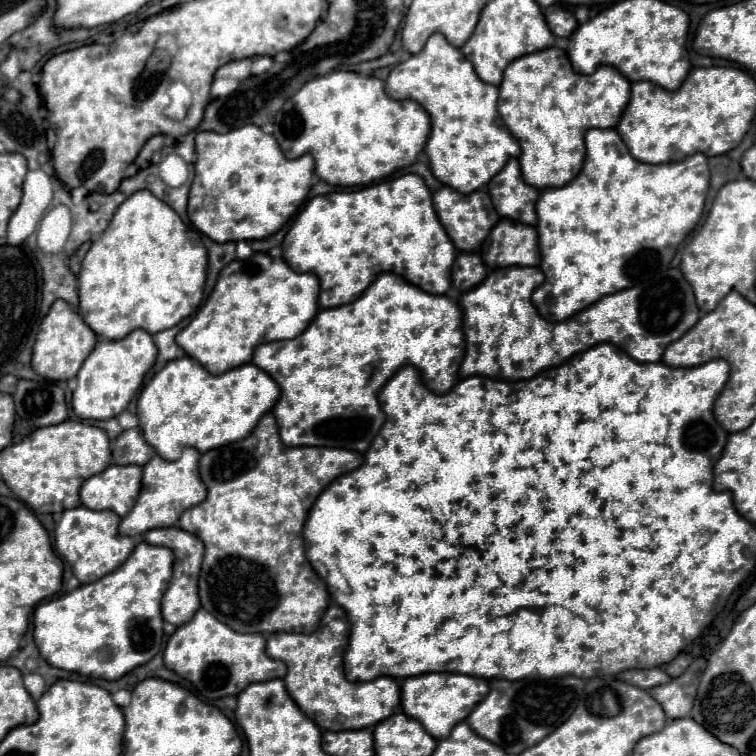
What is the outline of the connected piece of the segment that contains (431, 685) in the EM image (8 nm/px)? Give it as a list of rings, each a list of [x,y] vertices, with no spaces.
[[[422,674],[412,676],[402,682],[402,710],[408,712],[414,720],[420,720],[424,724],[424,730],[430,736],[436,736],[436,740],[442,740],[452,732],[452,728],[466,720],[470,710],[488,694],[488,682],[484,678],[466,676],[466,674]]]

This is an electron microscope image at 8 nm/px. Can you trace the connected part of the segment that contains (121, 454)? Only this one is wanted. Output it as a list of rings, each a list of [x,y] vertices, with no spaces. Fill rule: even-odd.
[[[132,428],[132,430],[124,430],[116,438],[116,442],[112,446],[112,456],[114,456],[116,464],[144,466],[154,456],[154,448],[150,444],[146,444],[146,440],[138,428]]]

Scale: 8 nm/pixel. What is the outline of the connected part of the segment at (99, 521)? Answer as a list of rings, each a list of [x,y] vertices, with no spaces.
[[[84,506],[64,510],[54,530],[56,552],[72,566],[74,576],[82,584],[90,584],[92,580],[106,576],[108,572],[116,570],[132,554],[136,540],[132,540],[130,536],[120,536],[118,522],[120,522],[120,516],[116,516],[112,510],[96,512]]]

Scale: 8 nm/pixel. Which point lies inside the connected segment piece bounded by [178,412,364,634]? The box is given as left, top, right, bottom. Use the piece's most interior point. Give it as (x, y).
(255, 578)

